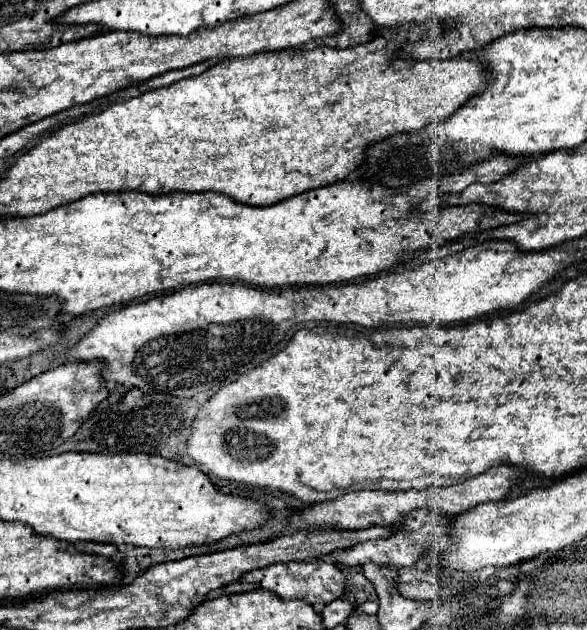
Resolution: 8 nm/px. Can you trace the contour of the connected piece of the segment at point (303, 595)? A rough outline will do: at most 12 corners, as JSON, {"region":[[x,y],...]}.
{"region":[[326,560],[272,564],[240,582],[280,600],[328,604],[346,590]]}

